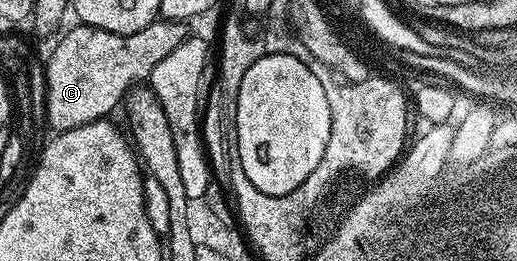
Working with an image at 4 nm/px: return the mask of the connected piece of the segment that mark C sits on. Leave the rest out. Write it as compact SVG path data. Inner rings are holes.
M164 19L127 34L80 23L74 26L58 41L49 61L44 62L45 121L57 133L108 118L126 94L138 83L148 82L153 68L189 36L186 22Z

